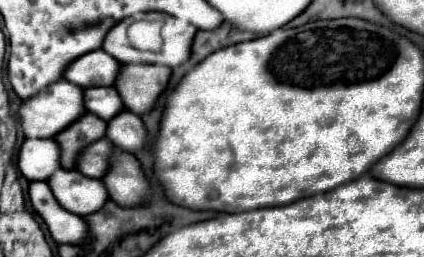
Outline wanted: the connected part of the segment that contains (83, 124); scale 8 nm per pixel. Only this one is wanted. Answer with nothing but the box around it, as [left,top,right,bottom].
[55,112,107,170]

